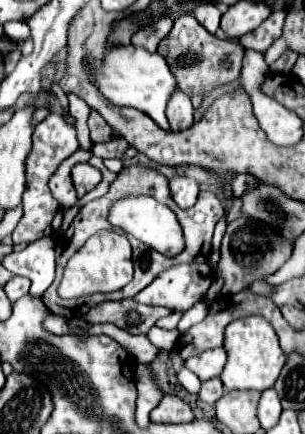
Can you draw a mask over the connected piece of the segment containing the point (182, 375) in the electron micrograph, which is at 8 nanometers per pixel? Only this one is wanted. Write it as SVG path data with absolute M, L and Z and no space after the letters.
M183 368L183 370L177 374L177 380L179 380L179 384L181 384L187 392L191 392L191 394L197 394L197 392L199 392L201 380L199 380L191 370Z

